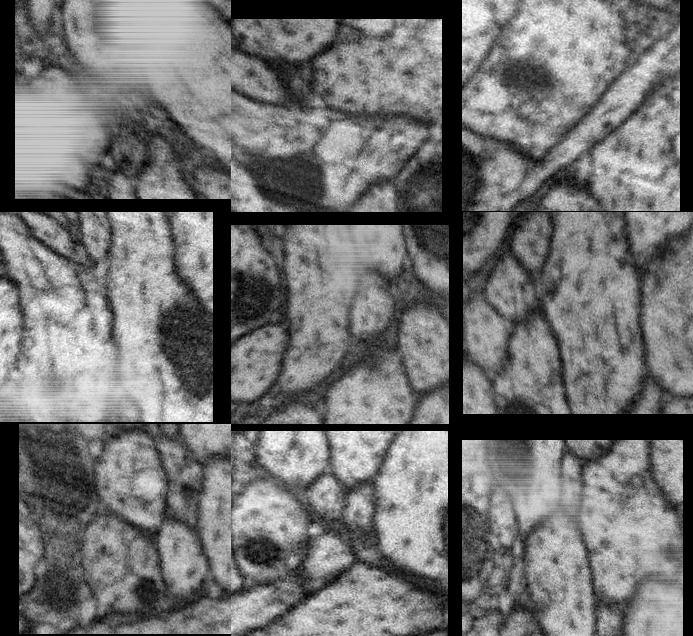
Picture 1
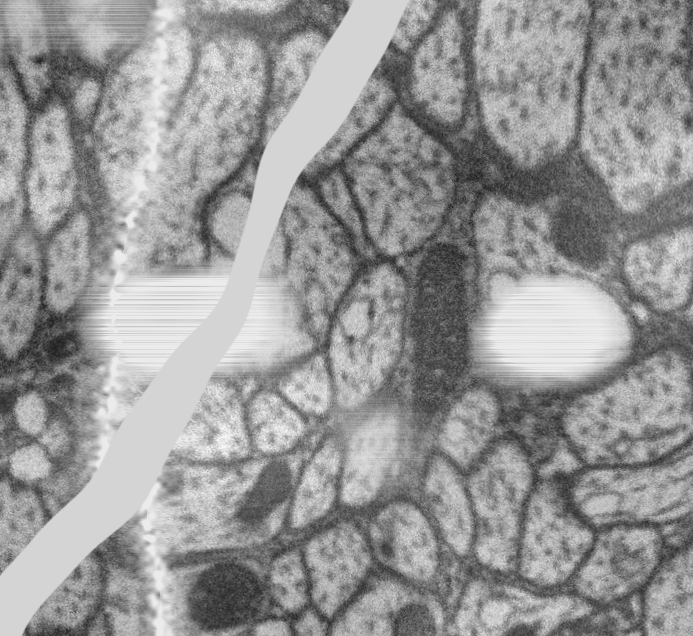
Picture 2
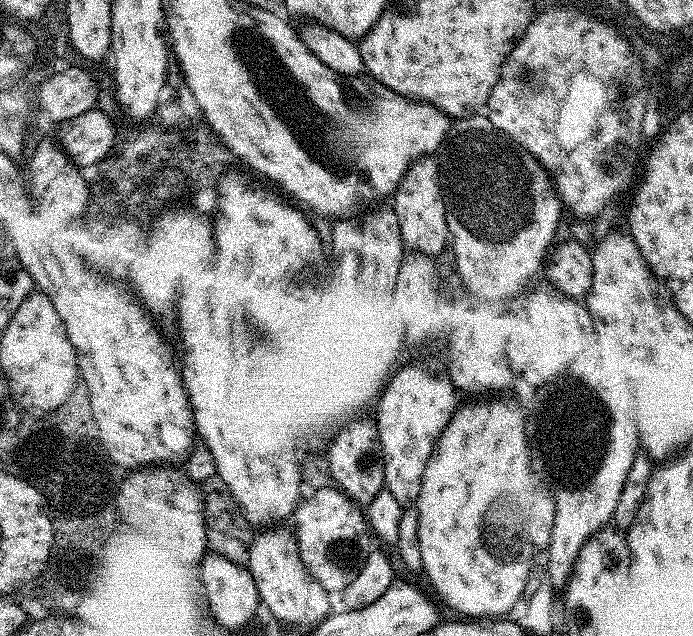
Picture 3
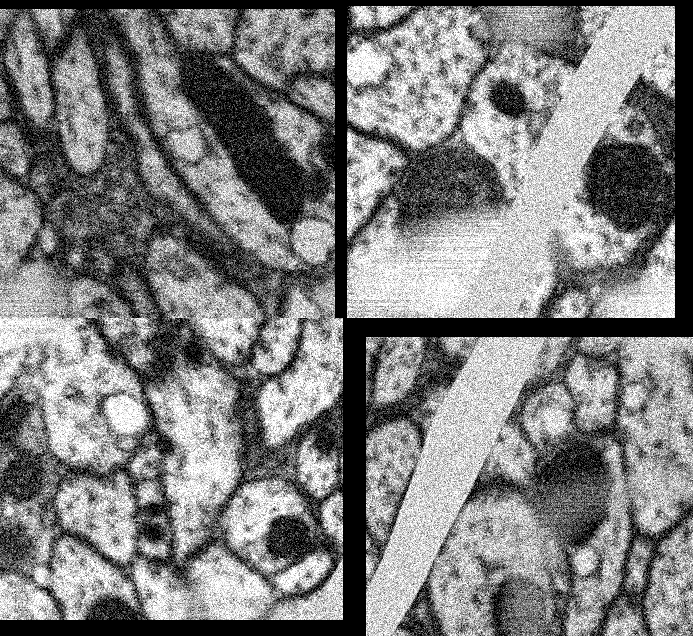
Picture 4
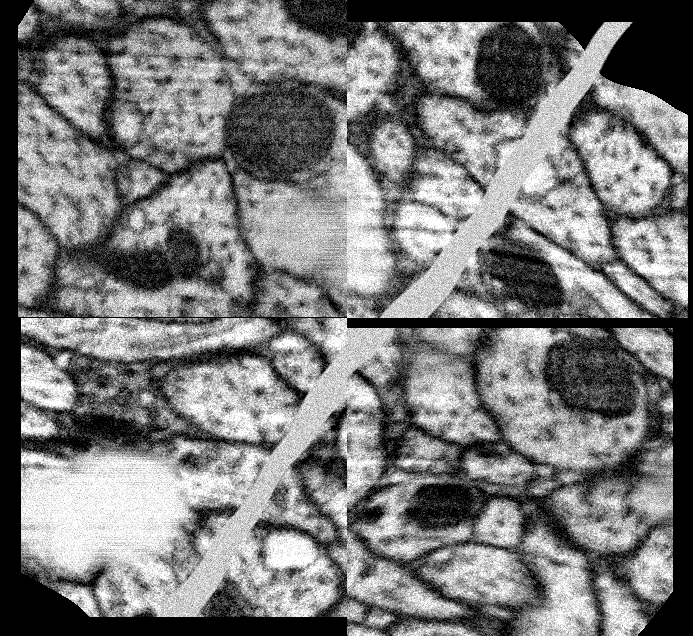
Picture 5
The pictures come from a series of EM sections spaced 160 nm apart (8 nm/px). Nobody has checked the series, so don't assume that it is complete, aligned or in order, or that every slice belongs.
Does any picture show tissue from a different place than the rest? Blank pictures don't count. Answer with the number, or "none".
none

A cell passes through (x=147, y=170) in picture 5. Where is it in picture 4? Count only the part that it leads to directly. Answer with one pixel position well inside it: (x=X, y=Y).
(x=316, y=94)

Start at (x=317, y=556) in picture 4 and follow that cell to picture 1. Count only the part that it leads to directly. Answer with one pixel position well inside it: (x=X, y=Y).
(x=328, y=556)

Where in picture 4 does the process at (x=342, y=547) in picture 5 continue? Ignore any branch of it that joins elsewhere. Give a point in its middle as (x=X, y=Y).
(x=145, y=465)

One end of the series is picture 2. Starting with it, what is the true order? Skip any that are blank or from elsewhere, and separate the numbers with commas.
2, 5, 4, 3, 1

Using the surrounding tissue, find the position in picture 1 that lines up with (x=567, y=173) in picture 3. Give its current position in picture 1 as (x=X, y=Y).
(x=532, y=166)

